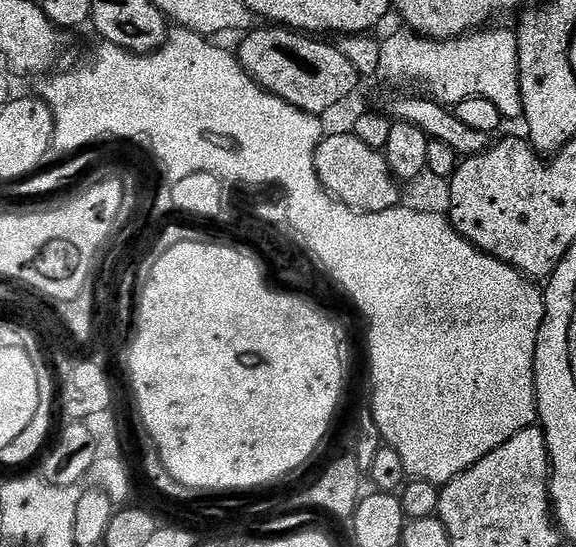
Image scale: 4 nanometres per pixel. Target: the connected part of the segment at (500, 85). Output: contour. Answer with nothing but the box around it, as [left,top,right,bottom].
[376,27,521,118]

